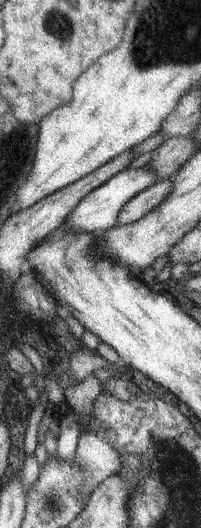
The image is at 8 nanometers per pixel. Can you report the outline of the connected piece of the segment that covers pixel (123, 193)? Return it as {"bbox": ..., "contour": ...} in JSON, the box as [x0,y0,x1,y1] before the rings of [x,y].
{"bbox":[64,168,156,233],"contour":[[[126,168],[118,172],[112,179],[103,183],[100,187],[94,189],[85,195],[80,203],[72,210],[72,213],[67,217],[64,225],[67,227],[67,232],[76,233],[103,233],[110,228],[118,225],[117,219],[120,210],[130,199],[144,191],[147,187],[156,183],[156,174],[148,168]]]}

